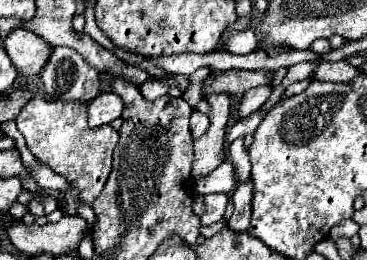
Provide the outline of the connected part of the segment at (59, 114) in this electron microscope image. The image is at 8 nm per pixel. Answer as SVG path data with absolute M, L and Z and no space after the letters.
M32 98L16 118L18 130L26 138L30 152L46 162L56 174L64 176L76 190L76 196L64 194L68 214L76 214L76 200L84 200L92 204L98 194L102 192L110 166L112 166L112 152L118 144L118 130L112 126L90 128L86 124L86 104L84 102L62 102L62 100L42 100Z

